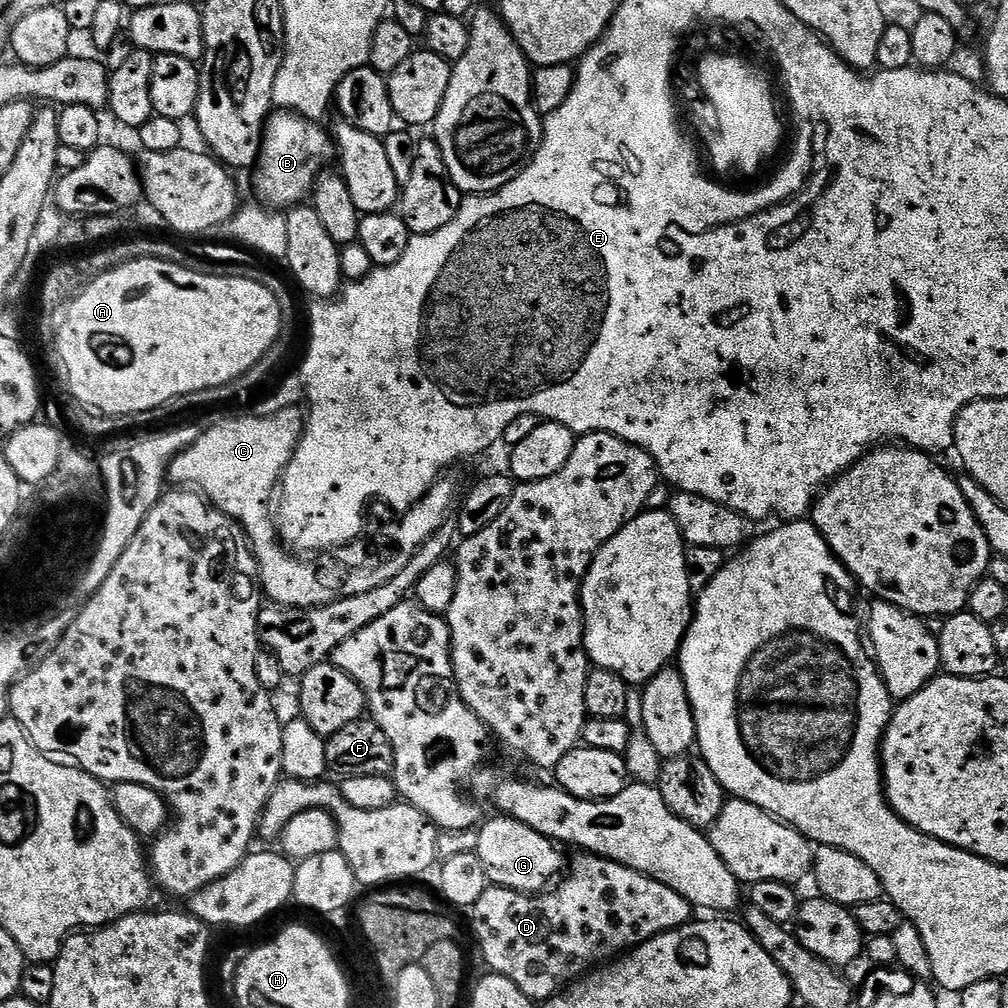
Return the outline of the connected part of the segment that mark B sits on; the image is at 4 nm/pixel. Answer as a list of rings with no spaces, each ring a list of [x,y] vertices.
[[[276,110],[269,115],[265,126],[258,159],[254,165],[256,173],[252,184],[263,203],[273,210],[284,210],[289,206],[300,206],[311,197],[324,168],[333,163],[337,155],[333,137],[324,128],[319,128],[315,119],[301,116],[291,110]]]

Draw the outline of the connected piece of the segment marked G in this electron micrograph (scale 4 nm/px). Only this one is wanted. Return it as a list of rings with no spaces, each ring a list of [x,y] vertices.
[[[496,814],[493,817],[493,820],[485,819],[479,825],[475,851],[482,866],[486,866],[489,885],[529,894],[545,891],[565,871],[566,856],[564,860],[563,854],[559,852],[561,849],[549,837],[538,834],[538,830],[511,816]]]

